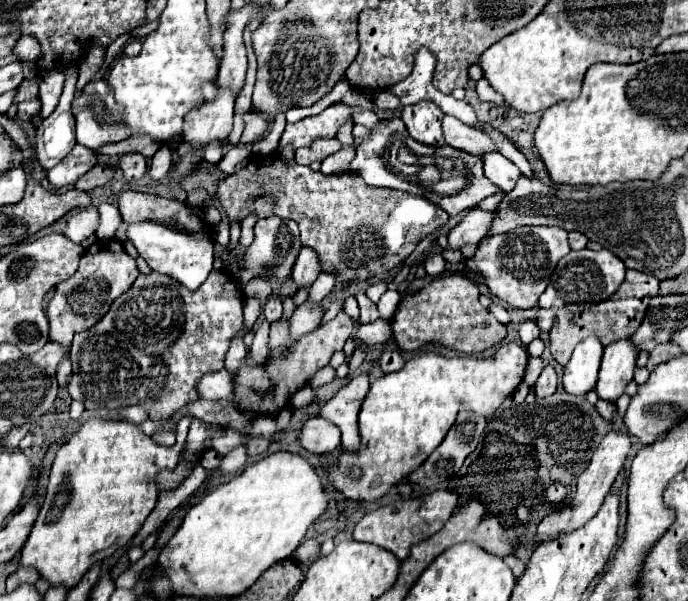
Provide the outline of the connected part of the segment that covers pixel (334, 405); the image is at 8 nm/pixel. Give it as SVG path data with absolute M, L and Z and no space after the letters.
M368 375L354 377L348 385L344 385L326 405L322 405L318 417L334 423L342 433L342 449L356 451L360 447L358 433L358 411L368 393Z

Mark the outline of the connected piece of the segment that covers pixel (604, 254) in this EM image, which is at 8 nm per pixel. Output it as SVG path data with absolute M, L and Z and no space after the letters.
M608 249L572 251L564 259L560 259L548 289L540 297L540 307L562 309L568 305L598 303L598 301L610 299L614 295L614 291L620 287L620 283L624 281L624 275L626 275L624 263L614 253L610 253Z

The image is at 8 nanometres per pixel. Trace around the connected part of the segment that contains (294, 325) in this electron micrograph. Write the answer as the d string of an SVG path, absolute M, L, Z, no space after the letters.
M304 303L300 305L294 315L290 317L290 341L298 341L302 335L314 331L322 319L322 309L320 305L310 305L310 303Z

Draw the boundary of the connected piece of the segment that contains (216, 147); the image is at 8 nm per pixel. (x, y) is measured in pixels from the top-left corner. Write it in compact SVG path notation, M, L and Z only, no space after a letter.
M212 143L204 149L204 159L208 163L218 163L222 159L222 151L224 151L224 145L222 143Z

